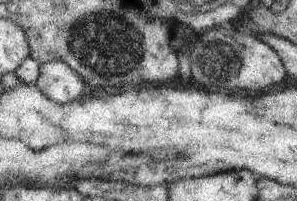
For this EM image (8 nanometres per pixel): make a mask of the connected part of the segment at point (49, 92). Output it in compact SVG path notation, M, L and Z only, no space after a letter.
M49 61L39 66L37 88L49 100L65 104L88 92L83 79L63 61Z

